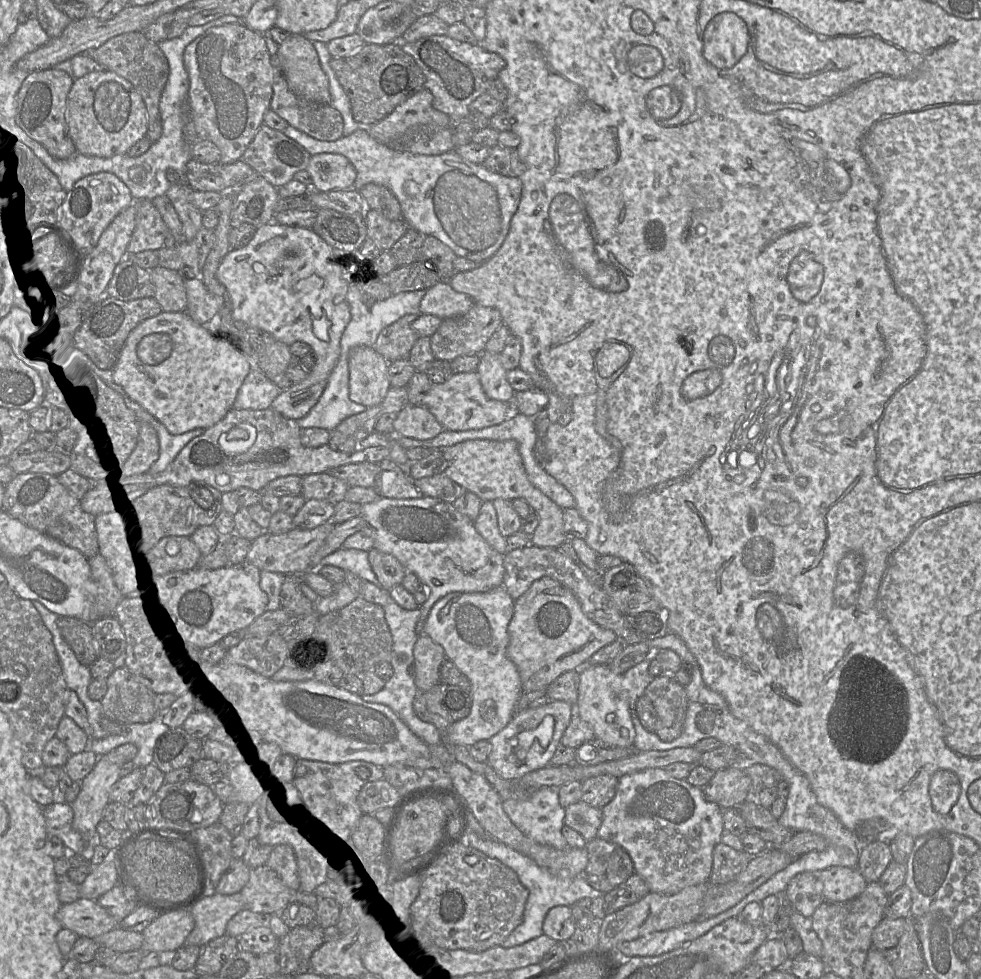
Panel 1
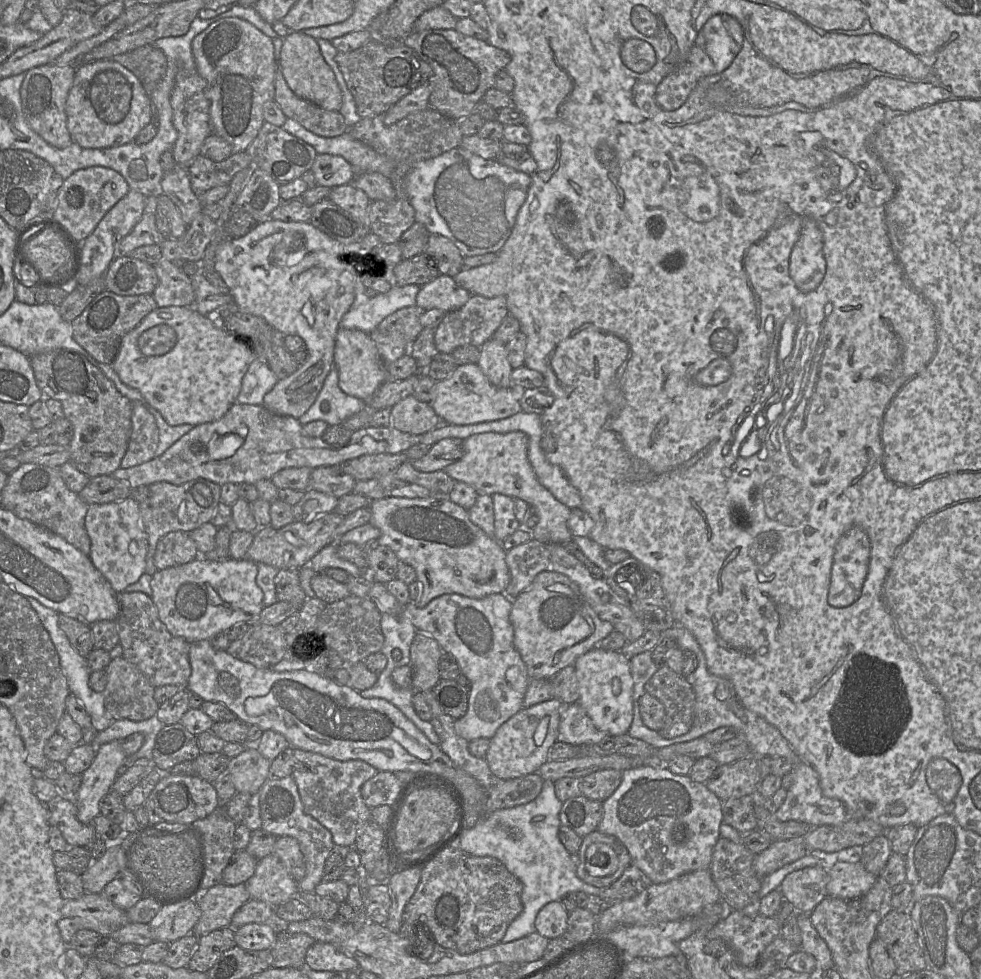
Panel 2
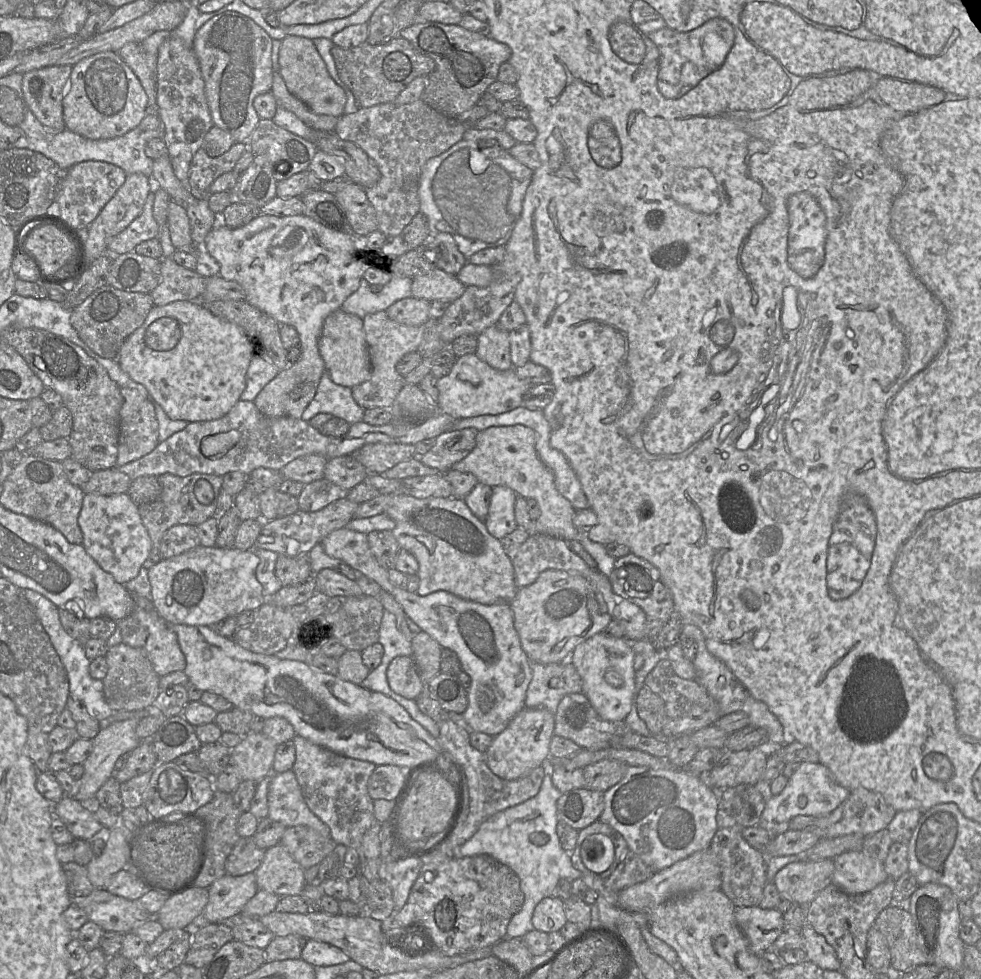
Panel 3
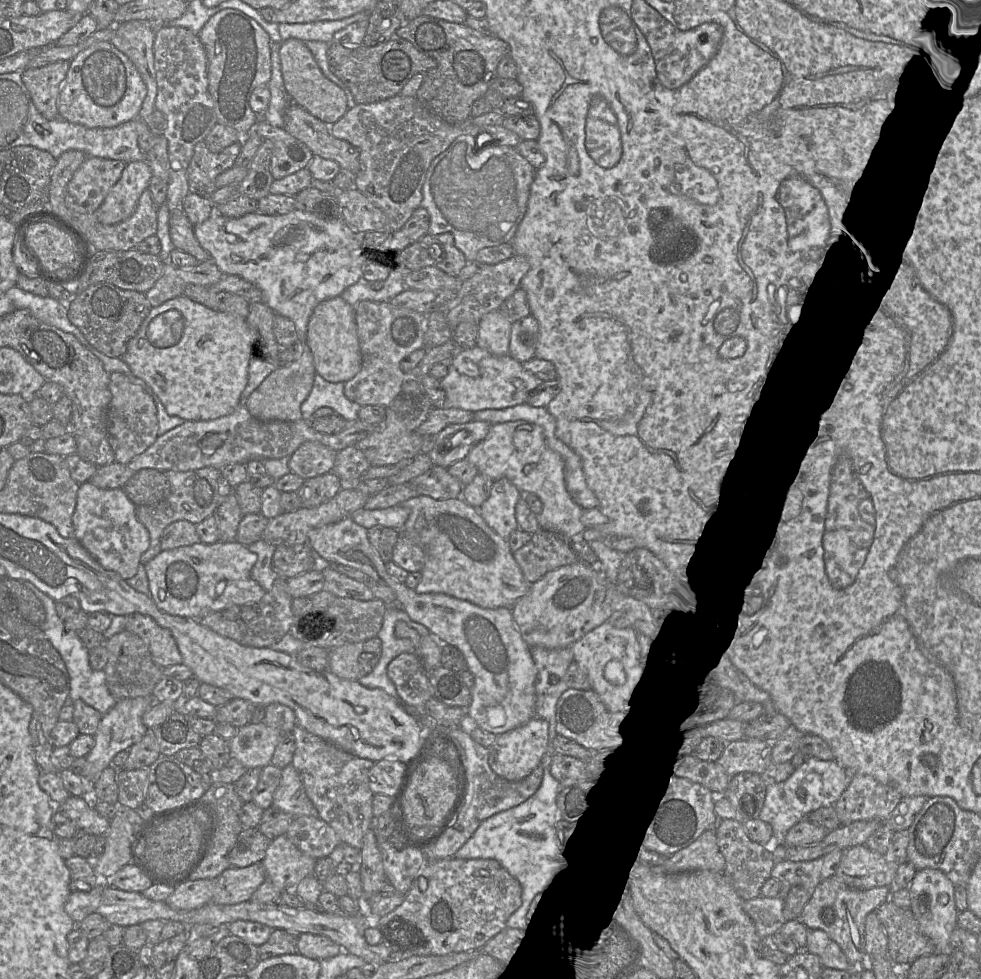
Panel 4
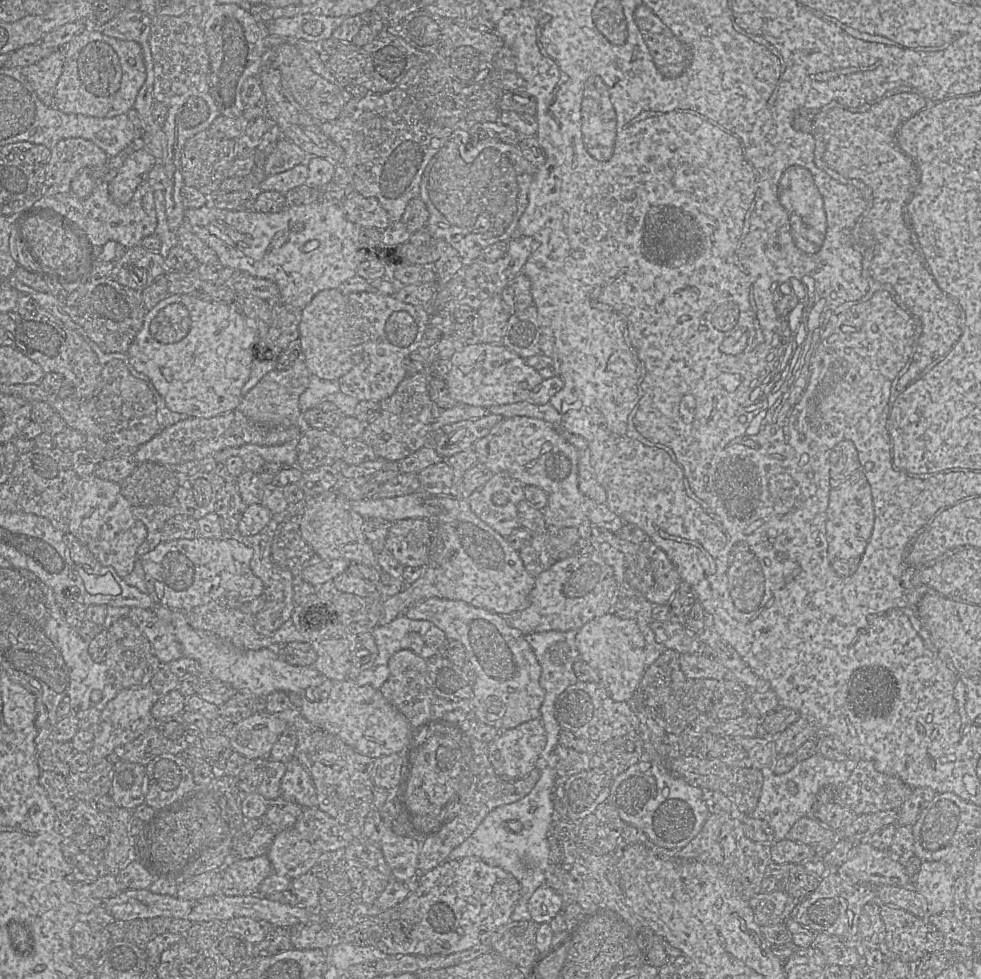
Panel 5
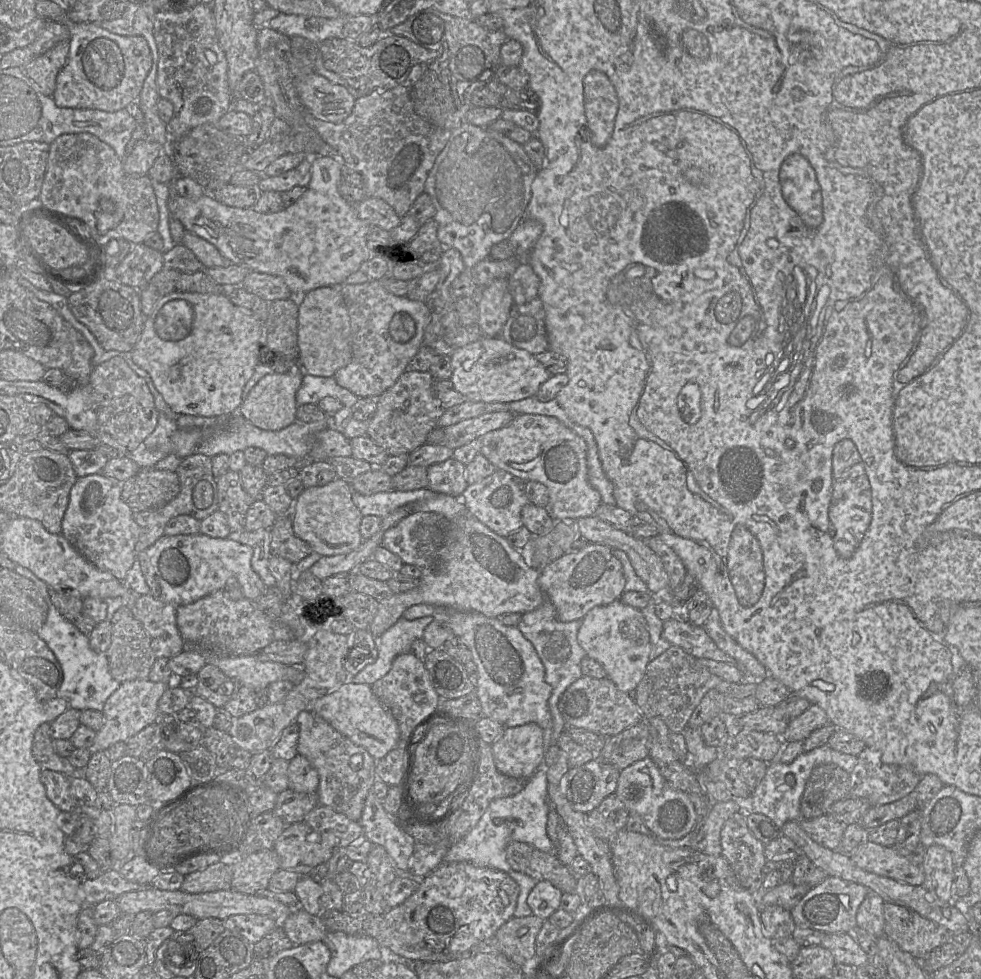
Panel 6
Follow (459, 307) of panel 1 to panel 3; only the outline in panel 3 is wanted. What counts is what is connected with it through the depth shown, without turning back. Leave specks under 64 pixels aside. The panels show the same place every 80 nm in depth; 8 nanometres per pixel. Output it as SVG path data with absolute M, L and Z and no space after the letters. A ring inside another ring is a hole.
M434 268L412 279L412 296L429 302L440 300L451 303L462 296L466 286L456 276Z

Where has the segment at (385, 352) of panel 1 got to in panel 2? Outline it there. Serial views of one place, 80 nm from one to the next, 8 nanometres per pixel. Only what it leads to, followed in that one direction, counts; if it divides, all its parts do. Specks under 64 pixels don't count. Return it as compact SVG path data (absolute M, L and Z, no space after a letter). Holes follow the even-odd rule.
M417 305L401 308L388 315L377 329L383 334L400 334L411 344L423 329L420 317L424 311Z

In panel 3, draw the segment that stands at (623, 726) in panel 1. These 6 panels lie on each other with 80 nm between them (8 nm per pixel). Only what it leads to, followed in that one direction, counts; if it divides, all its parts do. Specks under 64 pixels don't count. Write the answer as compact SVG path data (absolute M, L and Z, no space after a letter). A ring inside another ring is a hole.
M601 632L601 633L597 633L594 636L590 637L589 639L585 640L584 642L578 644L575 649L573 650L572 654L569 657L569 661L572 662L572 664L576 667L579 675L581 676L582 679L582 683L583 683L583 687L582 687L582 693L588 698L589 702L591 703L591 705L593 706L593 708L596 710L596 712L598 713L598 715L607 721L611 721L611 722L624 722L627 715L630 713L631 711L631 707L633 702L635 702L635 671L634 671L634 658L635 658L635 654L632 648L632 642L631 641L636 641L636 640L629 640L625 637L623 638L616 638L614 636L609 635L606 632ZM608 670L615 670L617 673L619 673L623 679L623 684L620 687L613 687L612 685L610 685L609 683L606 682L605 680L605 674Z

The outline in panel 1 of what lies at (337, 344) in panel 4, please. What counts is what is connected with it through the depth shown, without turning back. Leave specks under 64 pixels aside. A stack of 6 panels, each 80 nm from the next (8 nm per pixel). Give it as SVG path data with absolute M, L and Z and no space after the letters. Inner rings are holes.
M373 347L354 348L349 355L349 398L367 408L381 403L391 387L388 364Z

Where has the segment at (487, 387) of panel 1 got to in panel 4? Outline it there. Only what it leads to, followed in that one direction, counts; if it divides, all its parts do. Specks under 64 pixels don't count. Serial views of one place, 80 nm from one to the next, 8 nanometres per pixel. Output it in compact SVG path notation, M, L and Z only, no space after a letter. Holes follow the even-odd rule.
M499 310L485 314L478 323L477 346L495 356L508 355L511 325Z

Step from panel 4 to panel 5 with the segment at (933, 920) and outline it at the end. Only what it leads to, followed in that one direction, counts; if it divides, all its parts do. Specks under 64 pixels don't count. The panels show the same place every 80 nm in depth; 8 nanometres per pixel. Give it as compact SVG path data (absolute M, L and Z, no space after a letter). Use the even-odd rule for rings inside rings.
M924 861L913 881L913 888L927 903L929 915L954 911L954 878L943 862Z

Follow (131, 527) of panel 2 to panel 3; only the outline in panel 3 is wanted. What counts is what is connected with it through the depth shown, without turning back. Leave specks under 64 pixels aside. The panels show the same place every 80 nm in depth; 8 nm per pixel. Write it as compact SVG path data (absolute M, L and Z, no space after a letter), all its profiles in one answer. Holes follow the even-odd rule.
M127 493L103 496L84 494L78 524L85 551L114 579L124 585L136 578L151 551L151 539L142 523L138 506Z

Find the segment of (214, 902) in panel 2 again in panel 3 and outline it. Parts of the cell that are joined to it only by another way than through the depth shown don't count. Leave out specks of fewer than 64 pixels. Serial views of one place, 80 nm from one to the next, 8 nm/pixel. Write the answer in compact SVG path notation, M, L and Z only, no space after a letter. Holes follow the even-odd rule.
M247 873L241 876L224 874L208 887L208 901L200 916L197 925L217 924L231 922L241 914L245 904L257 893L257 881L255 873Z

